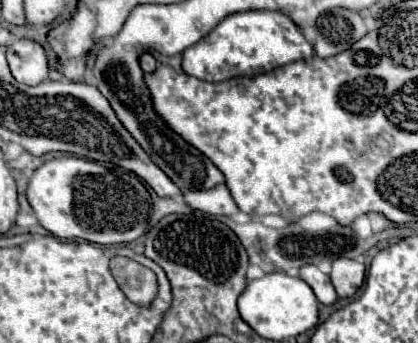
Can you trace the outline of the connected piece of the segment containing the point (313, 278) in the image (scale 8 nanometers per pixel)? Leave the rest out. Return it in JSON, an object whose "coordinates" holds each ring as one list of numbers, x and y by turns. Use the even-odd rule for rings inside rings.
{"coordinates":[[305,266,301,268,301,278,311,286,317,300,325,306,331,306,337,302,337,292,329,280,327,274,323,274,317,266]]}

